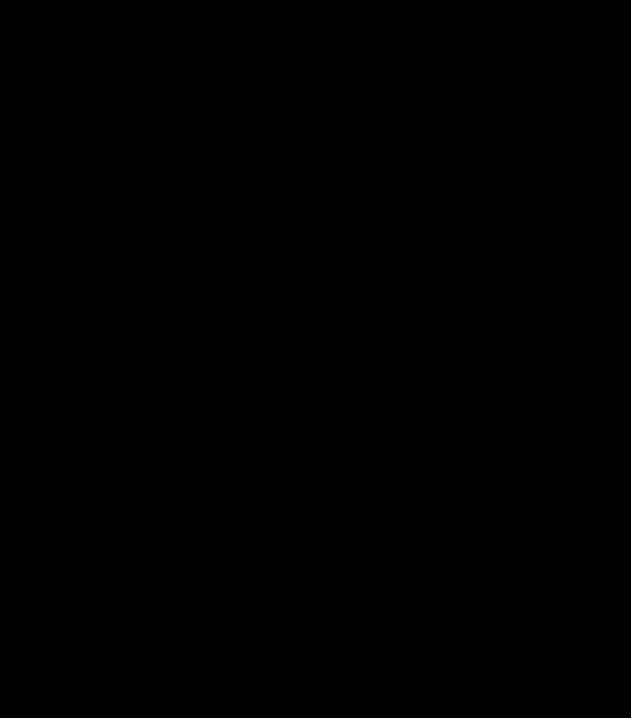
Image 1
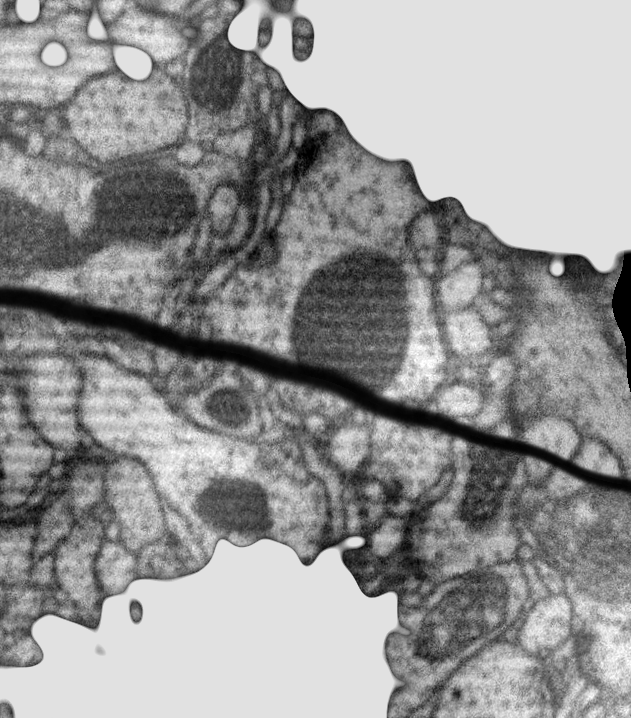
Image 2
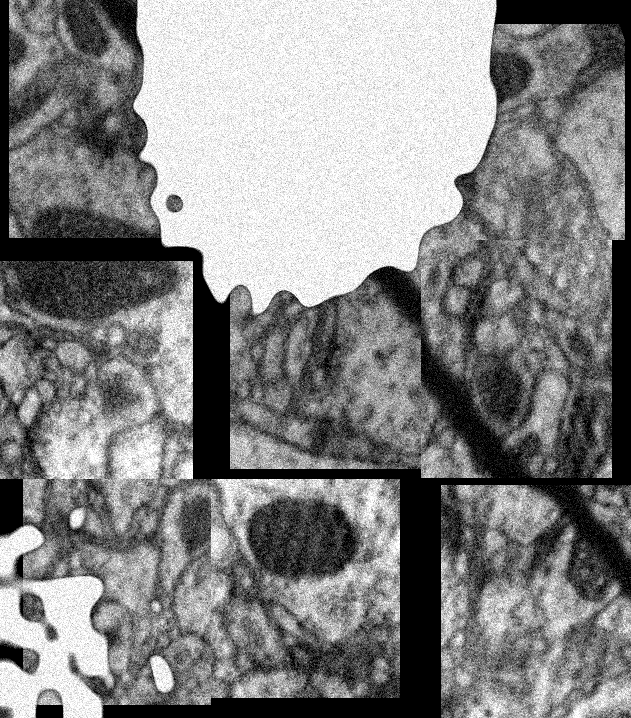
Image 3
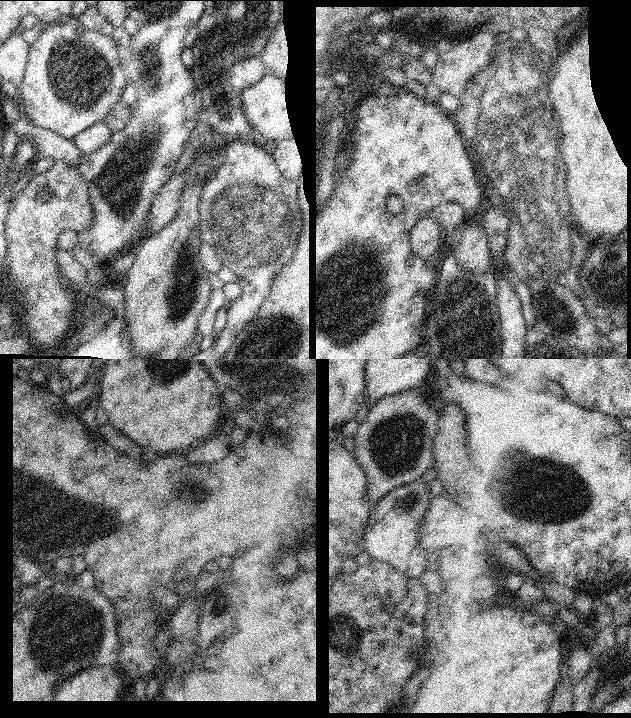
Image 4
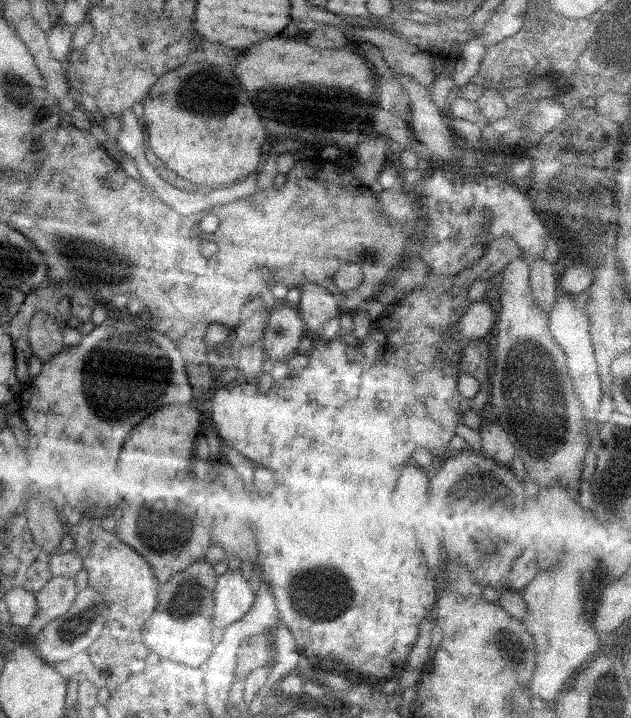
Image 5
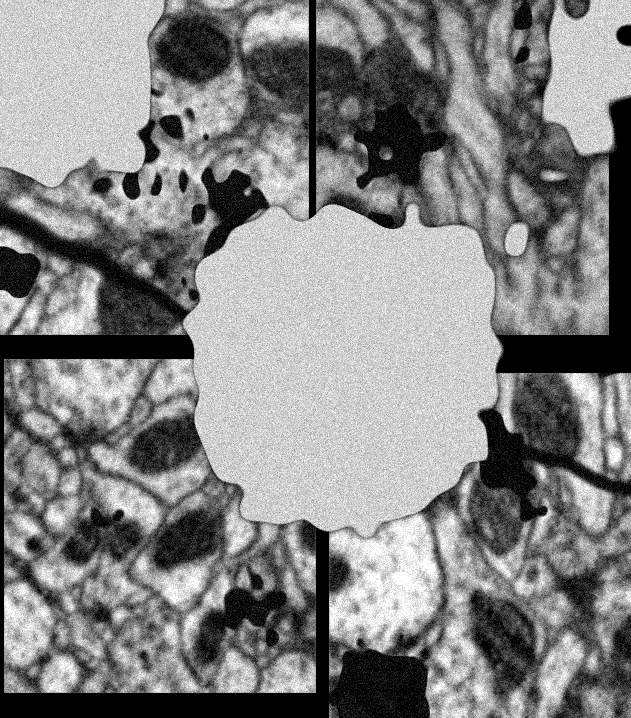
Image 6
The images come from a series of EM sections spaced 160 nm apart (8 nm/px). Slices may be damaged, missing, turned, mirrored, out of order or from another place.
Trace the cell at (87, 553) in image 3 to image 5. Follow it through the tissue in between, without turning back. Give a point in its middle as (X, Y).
(129, 588)

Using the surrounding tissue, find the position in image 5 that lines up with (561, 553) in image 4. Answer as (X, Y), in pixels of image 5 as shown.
(332, 649)

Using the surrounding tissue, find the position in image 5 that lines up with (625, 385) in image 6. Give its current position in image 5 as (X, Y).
(611, 369)

